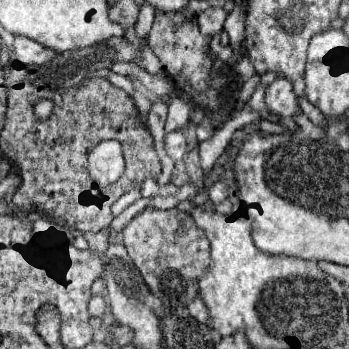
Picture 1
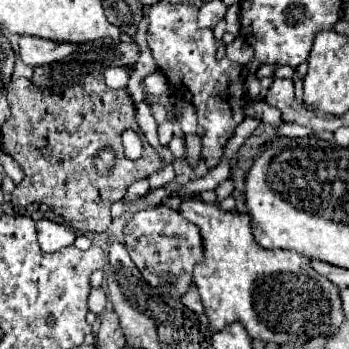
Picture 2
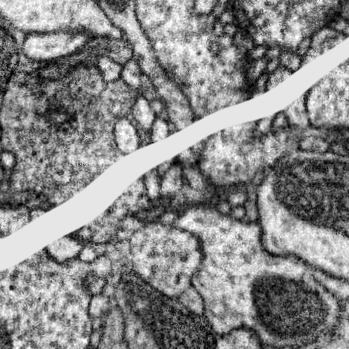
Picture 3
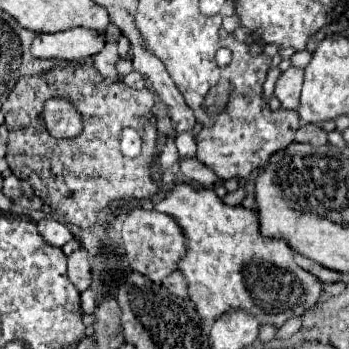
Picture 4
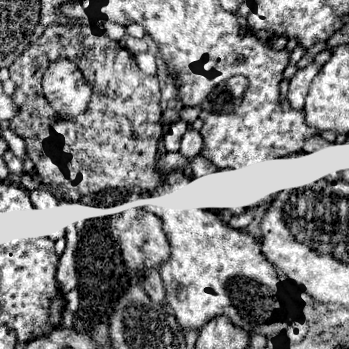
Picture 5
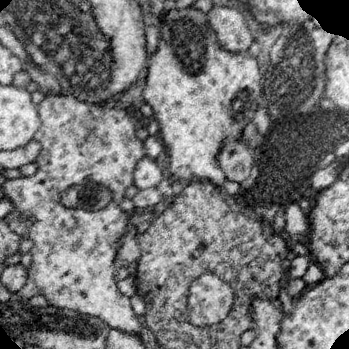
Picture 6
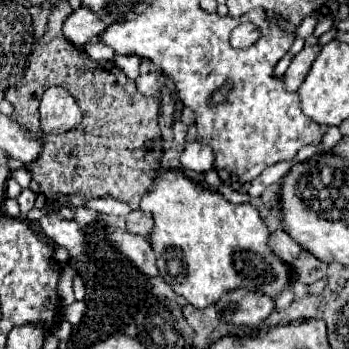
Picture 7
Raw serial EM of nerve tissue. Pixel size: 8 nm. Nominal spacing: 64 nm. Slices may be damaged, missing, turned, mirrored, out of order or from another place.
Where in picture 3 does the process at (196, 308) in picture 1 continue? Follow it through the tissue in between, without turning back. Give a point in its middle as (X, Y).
(192, 301)

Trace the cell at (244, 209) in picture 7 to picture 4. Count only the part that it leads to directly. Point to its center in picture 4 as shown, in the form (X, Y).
(229, 267)

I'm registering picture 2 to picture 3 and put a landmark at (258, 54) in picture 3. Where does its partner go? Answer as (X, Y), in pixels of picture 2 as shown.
(262, 61)

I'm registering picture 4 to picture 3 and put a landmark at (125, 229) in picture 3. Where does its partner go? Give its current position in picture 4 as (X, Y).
(117, 216)

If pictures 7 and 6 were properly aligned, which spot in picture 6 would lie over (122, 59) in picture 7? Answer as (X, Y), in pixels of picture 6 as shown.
(126, 292)

